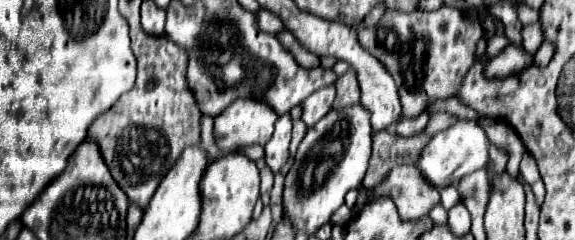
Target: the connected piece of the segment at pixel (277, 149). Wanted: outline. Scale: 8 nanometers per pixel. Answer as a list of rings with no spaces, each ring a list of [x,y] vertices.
[[[288,114],[280,116],[270,142],[264,146],[264,160],[266,160],[266,166],[272,170],[272,174],[278,174],[290,158],[290,154],[288,154],[290,130],[292,130],[290,116]]]

